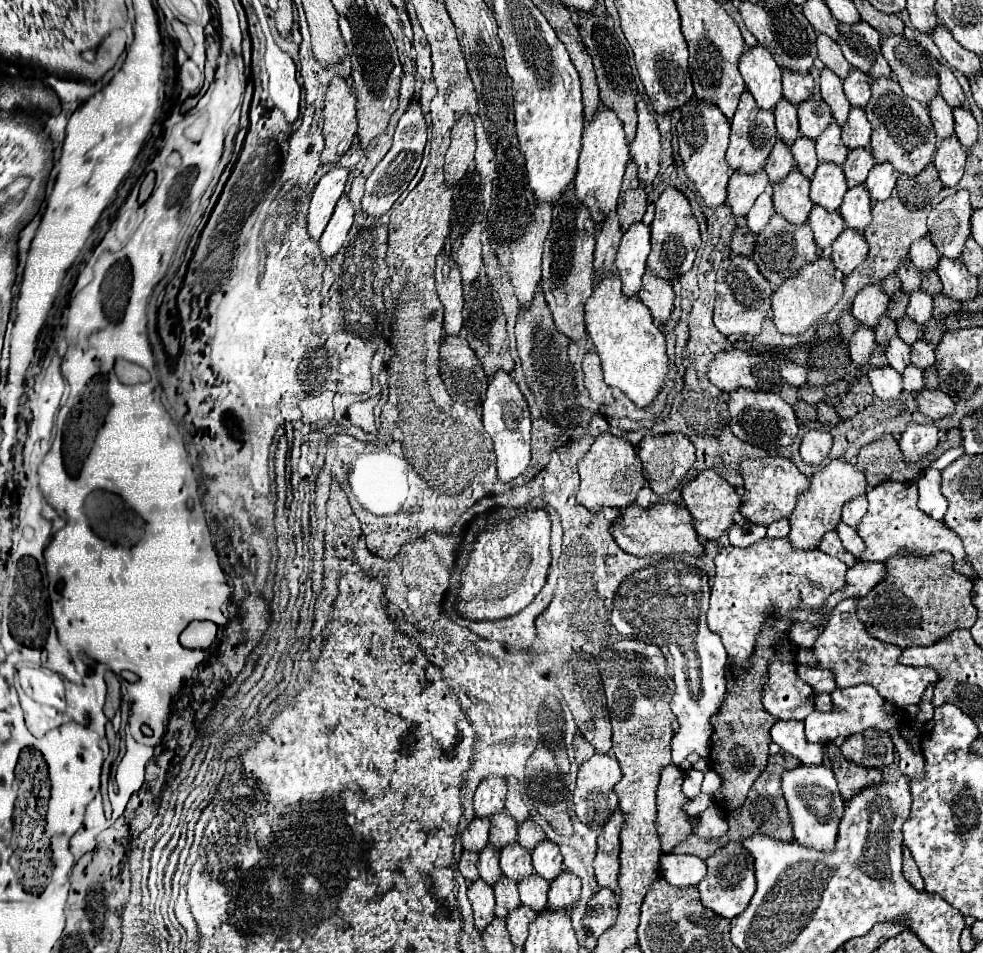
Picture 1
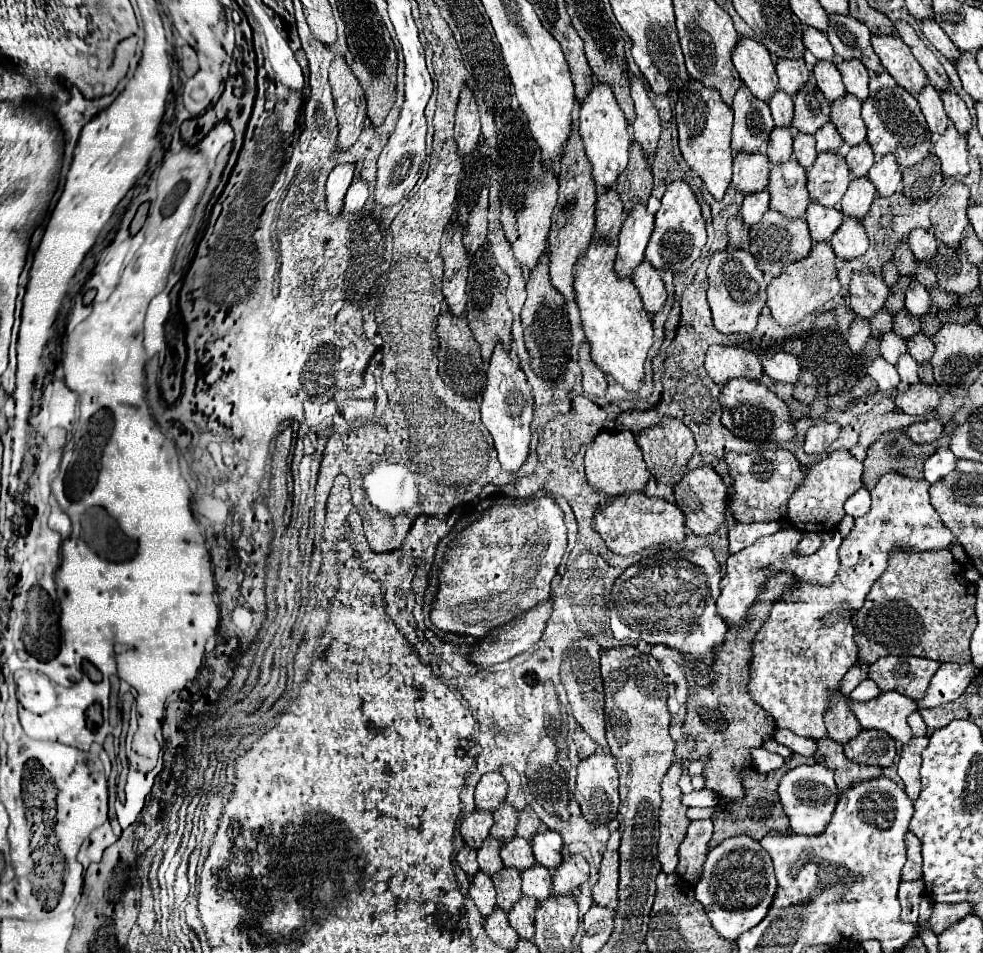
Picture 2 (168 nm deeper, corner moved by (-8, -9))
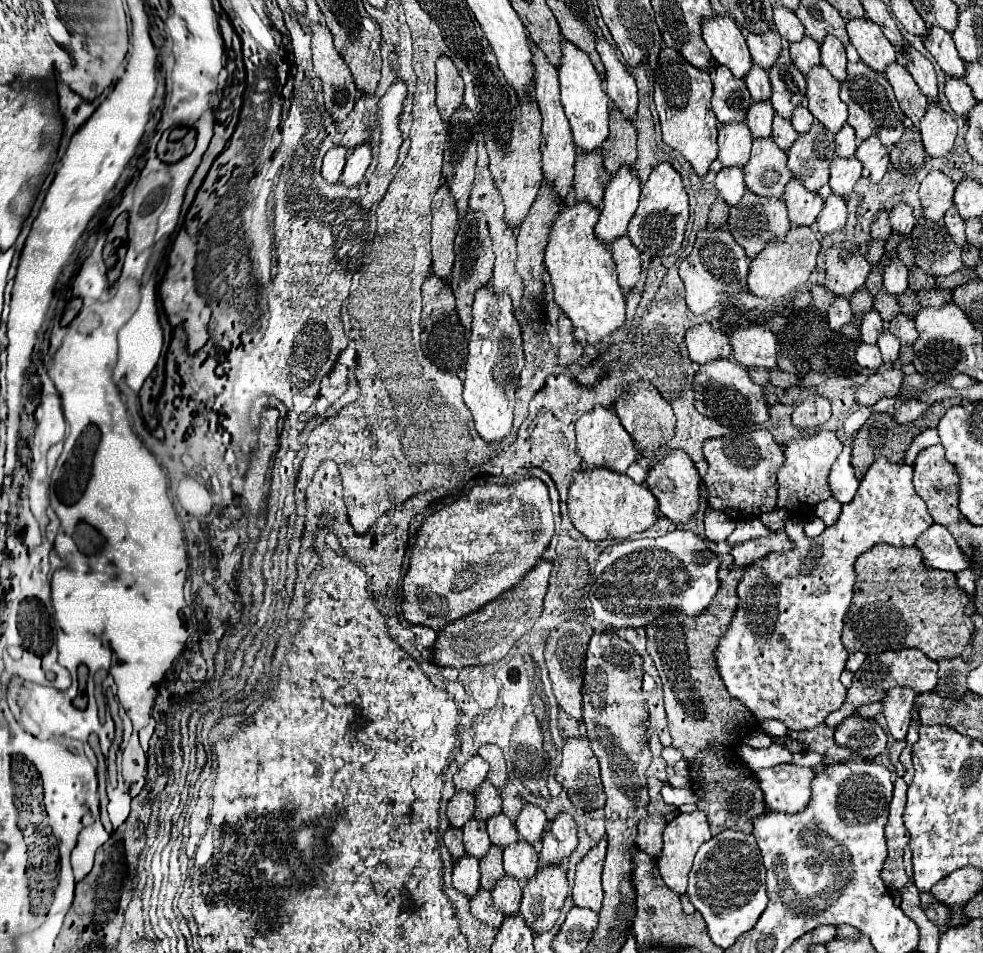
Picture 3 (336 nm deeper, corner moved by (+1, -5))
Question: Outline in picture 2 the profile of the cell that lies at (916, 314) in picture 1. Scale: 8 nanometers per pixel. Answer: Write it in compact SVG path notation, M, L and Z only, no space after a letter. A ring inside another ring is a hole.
M911 277L911 283L905 291L905 309L915 317L921 317L929 311L929 291L915 277Z

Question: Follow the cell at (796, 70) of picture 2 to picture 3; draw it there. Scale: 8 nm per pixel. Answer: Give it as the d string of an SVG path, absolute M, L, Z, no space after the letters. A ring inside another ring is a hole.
M770 31L770 33L764 33L764 35L750 33L746 37L746 41L748 41L748 49L750 49L754 63L760 65L762 69L770 71L776 65L778 55L782 51L782 41L780 41L778 33L776 31Z

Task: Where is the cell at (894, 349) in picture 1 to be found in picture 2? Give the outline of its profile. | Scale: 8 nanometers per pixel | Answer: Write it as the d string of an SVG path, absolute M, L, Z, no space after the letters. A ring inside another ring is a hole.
M885 333L883 337L881 337L881 357L885 359L885 361L889 361L889 363L897 363L897 359L899 359L899 355L903 355L907 351L907 345L905 345L905 341L897 335L897 333Z

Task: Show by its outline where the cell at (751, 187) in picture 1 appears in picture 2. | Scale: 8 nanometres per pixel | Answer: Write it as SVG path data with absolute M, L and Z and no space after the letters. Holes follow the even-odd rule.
M739 153L733 157L733 185L741 193L767 189L769 161L765 153Z

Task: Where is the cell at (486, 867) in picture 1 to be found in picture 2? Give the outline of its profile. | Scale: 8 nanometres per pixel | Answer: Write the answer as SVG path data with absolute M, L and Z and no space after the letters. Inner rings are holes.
M487 837L487 841L483 841L483 845L477 849L477 861L479 861L479 869L485 871L487 875L495 875L501 871L503 861L499 857L499 847L501 843Z

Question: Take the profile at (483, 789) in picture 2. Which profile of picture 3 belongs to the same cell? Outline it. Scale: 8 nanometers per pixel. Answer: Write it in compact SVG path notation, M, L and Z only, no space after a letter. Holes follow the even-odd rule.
M472 757L456 775L454 775L454 785L456 789L468 791L468 793L476 793L478 787L486 781L488 775L488 763L482 757Z

